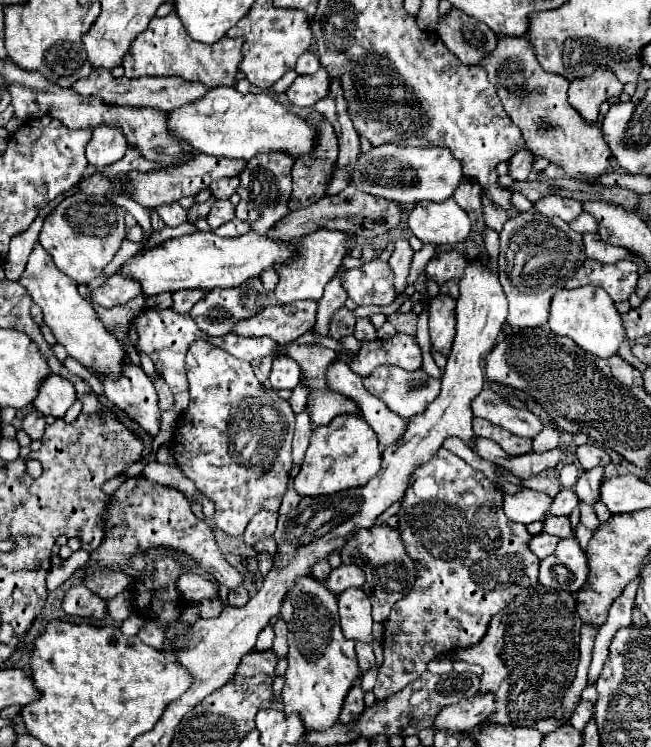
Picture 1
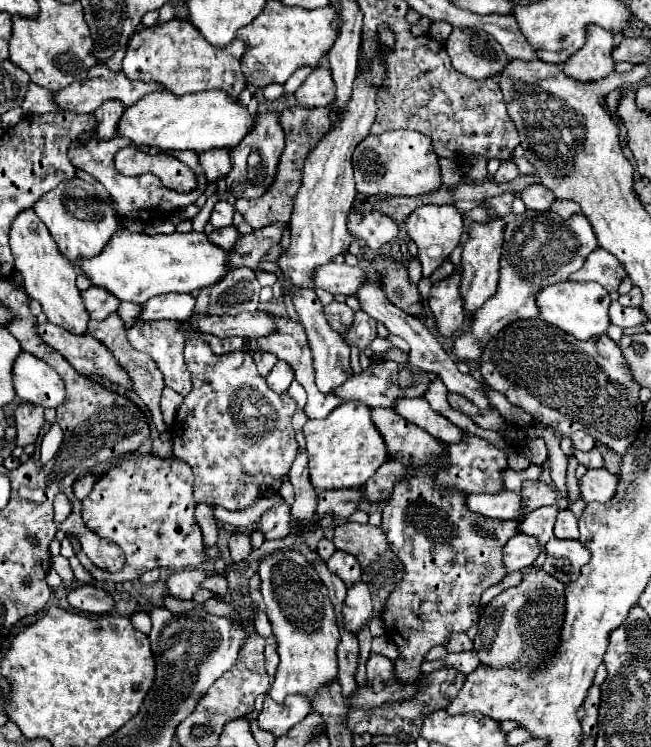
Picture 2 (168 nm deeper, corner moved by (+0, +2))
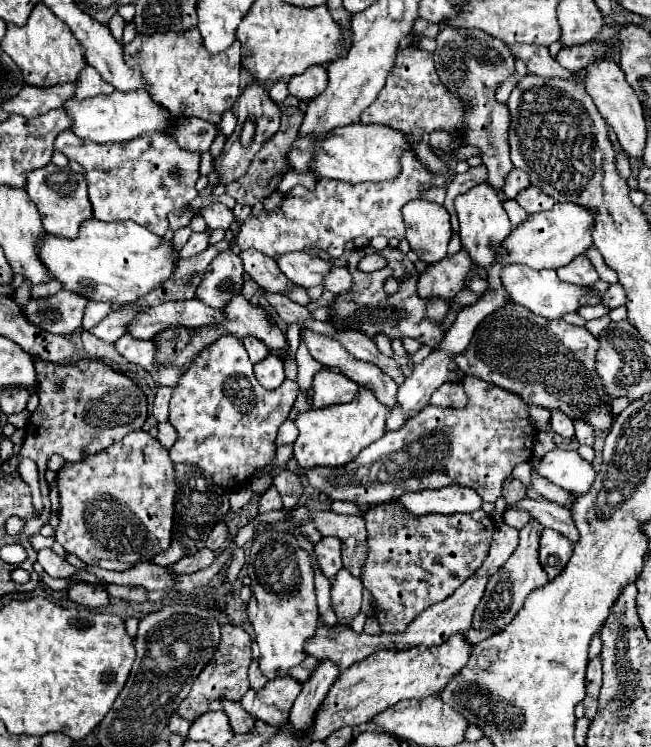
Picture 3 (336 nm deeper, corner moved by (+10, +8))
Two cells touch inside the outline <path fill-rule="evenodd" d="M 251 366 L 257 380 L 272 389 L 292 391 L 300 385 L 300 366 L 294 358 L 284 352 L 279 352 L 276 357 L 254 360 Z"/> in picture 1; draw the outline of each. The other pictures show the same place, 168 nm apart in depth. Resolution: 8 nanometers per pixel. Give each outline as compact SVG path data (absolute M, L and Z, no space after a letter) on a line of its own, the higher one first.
M279 352L274 357L272 370L270 372L268 383L272 389L287 389L292 391L297 385L300 385L302 377L301 369L297 361L284 352Z
M267 357L259 360L254 360L253 363L251 363L257 380L266 386L269 386L268 378L272 370L273 360L274 357Z

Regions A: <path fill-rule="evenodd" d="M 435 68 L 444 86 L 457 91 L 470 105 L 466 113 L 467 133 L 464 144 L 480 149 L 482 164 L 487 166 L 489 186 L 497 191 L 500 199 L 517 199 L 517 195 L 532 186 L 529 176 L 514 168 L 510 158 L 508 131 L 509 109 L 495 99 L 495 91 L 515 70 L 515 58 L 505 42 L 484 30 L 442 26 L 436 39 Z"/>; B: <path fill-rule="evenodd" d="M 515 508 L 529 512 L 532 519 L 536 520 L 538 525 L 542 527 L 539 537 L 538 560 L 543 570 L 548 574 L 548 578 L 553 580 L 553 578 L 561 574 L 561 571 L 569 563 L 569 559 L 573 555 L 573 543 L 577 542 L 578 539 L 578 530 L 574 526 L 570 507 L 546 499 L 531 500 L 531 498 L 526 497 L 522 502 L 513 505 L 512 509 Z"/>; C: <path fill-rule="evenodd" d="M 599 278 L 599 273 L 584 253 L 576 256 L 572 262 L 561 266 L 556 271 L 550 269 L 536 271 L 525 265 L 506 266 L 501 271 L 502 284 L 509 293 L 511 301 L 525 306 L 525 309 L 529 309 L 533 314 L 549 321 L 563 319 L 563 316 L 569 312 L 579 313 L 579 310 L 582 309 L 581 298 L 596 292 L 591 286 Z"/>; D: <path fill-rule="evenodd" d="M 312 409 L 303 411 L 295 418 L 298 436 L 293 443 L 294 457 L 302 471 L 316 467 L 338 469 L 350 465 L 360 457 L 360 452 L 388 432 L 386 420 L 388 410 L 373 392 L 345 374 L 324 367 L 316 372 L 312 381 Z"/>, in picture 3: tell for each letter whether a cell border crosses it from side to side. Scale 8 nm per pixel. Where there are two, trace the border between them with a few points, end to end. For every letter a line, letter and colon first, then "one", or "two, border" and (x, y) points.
A: two, border (514, 168), (507, 175), (501, 187), (506, 198)
B: two, border (542, 528), (548, 527), (559, 531), (572, 543)
C: two, border (556, 271), (556, 275), (563, 281), (590, 286)
D: two, border (360, 387), (359, 393), (350, 401), (312, 408)

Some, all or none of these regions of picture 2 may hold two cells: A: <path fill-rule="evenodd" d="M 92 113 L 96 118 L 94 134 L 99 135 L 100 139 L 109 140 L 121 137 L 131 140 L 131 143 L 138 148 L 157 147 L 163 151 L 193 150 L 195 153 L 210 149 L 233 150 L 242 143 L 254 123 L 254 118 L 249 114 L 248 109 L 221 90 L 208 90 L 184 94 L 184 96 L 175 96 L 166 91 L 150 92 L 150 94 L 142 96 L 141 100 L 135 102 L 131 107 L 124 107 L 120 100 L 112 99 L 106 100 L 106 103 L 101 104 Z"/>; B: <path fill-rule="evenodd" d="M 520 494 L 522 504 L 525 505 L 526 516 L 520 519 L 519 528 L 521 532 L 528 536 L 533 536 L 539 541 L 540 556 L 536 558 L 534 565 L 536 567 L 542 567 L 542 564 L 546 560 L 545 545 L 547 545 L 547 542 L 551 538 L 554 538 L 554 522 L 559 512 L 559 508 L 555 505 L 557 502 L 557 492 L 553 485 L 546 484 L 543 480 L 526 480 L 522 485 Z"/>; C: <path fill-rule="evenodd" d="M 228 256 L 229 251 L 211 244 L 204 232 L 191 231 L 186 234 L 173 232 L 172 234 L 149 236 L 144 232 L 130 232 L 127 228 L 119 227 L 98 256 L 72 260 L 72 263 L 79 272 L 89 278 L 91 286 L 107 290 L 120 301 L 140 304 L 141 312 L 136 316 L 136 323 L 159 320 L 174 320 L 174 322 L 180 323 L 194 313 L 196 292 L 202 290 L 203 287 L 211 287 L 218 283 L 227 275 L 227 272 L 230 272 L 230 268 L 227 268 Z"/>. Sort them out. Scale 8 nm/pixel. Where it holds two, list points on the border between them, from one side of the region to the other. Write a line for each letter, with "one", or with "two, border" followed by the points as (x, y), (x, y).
A: two, border (125, 107), (116, 123), (116, 136)
B: two, border (554, 505), (541, 505), (526, 514)
C: two, border (194, 294), (192, 292), (169, 292), (154, 295), (141, 305)

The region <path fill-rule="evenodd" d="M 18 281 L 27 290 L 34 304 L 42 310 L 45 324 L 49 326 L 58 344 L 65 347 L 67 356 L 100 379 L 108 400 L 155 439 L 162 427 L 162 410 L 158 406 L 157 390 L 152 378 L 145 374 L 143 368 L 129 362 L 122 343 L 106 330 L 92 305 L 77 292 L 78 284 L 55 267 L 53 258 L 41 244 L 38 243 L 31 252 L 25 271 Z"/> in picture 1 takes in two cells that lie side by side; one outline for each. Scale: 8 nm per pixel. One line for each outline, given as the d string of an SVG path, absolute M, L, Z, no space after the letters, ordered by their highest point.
M38 243L31 252L25 271L18 281L19 285L27 290L34 304L42 310L45 324L49 326L58 344L65 347L69 358L79 362L101 381L116 381L123 375L128 353L125 352L122 343L106 330L105 324L95 313L92 305L77 292L78 284L55 267L53 258L41 244Z
M128 360L125 363L123 375L120 375L116 381L103 379L102 383L105 387L104 393L108 400L117 406L117 408L121 408L133 422L137 422L140 428L147 432L151 438L155 439L162 427L162 410L158 406L157 390L153 385L152 378L149 378L145 374L143 368L130 363Z

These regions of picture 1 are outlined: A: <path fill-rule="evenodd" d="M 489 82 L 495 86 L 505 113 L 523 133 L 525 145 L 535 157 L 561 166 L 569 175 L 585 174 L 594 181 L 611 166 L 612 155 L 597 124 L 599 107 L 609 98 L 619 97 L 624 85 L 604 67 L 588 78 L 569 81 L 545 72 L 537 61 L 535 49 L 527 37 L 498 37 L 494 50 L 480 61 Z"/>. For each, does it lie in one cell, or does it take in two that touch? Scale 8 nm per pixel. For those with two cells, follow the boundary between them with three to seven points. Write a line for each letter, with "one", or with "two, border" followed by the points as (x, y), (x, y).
A: two, border (569, 83), (567, 86), (568, 103), (587, 122), (596, 123)

